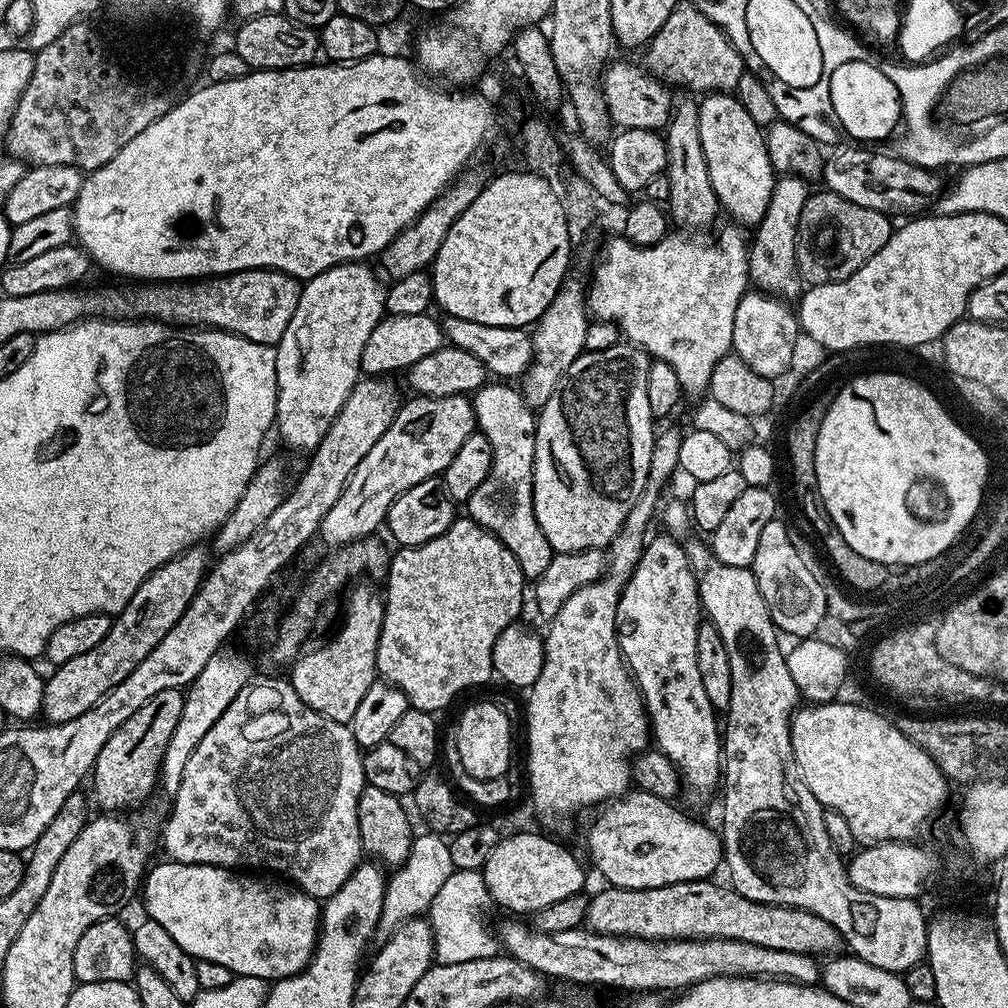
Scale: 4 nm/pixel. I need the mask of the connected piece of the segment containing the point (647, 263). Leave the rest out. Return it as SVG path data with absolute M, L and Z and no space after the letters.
M728 222L713 244L703 244L692 234L669 234L653 244L636 244L623 235L613 235L605 242L592 272L592 284L590 280L586 288L589 313L596 320L612 320L619 325L625 341L637 344L657 360L670 362L689 397L707 393L714 366L732 352L734 310L750 288L750 240L744 232L743 227Z

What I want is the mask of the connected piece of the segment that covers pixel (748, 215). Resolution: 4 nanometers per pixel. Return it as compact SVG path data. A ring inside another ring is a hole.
M713 92L699 101L700 117L698 118L698 134L702 134L702 151L706 154L706 170L710 170L710 186L714 186L714 194L720 200L720 207L729 212L731 219L740 226L755 226L766 214L766 206L770 206L770 194L774 190L778 173L772 169L770 154L766 150L764 132L755 124L746 108L735 94Z

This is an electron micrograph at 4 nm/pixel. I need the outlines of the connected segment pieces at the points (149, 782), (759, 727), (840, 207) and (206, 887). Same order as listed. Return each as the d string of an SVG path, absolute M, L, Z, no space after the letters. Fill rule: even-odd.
M179 688L162 690L162 694L154 694L154 698L138 710L138 714L130 714L130 718L126 718L126 722L110 734L90 773L92 792L105 813L135 809L147 801L144 799L152 791L157 791L160 763L166 754L166 746L170 746L170 736L178 726L178 718L182 718L184 697L185 693Z
M700 540L687 541L684 544L684 552L688 556L690 566L698 574L698 583L700 586L700 606L707 623L714 625L718 634L722 634L722 642L726 645L726 654L730 654L730 678L734 681L734 691L730 694L730 706L726 710L726 716L722 724L722 792L724 788L724 828L722 827L722 839L724 842L724 864L731 887L738 894L750 898L759 904L784 904L787 908L801 908L810 910L812 914L818 914L818 918L826 918L830 926L838 930L841 941L846 945L847 951L853 956L862 958L870 962L870 966L878 966L882 970L899 972L903 974L906 969L915 964L921 963L927 957L927 932L929 921L924 918L924 912L916 905L917 901L913 898L882 898L878 894L866 894L858 890L850 882L848 870L841 853L836 851L835 846L830 842L830 834L826 834L826 822L824 821L824 808L810 794L810 786L802 778L798 770L798 762L794 758L792 749L792 717L798 711L798 705L802 700L800 687L796 685L796 678L793 669L790 667L790 661L786 655L785 649L780 649L781 637L778 635L778 629L775 622L770 618L770 610L762 598L762 590L758 590L758 582L754 578L751 568L739 568L738 566L726 566L719 558L713 554L711 547Z
M813 191L809 195L798 222L796 261L800 279L808 286L850 278L858 266L874 258L874 254L886 246L894 231L893 221L883 212L858 206L858 202L850 202L834 191L823 191Z
M163 863L157 868L149 867L142 881L144 908L148 911L145 913L158 922L158 926L162 926L162 930L166 930L166 934L170 934L189 956L196 960L222 962L222 966L230 966L236 976L253 976L269 982L298 974L311 962L321 929L322 904L316 897L287 883L263 880L260 874L245 874L209 864Z

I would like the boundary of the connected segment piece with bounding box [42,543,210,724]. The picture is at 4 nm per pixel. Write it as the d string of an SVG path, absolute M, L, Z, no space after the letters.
M203 543L195 544L170 558L170 562L158 566L158 570L148 575L142 586L134 590L134 598L126 602L121 612L115 613L109 633L102 642L86 654L79 654L78 658L59 665L53 671L56 673L45 679L42 716L47 723L65 724L70 722L70 718L78 718L78 714L86 714L86 710L110 694L110 690L114 690L114 686L118 686L118 682L122 682L122 678L126 678L126 674L130 674L130 670L134 670L134 666L138 666L138 662L142 662L142 658L146 658L146 654L150 654L150 650L170 634L170 630L174 630L178 618L186 614L210 571L210 560L208 562L208 552L204 547Z

